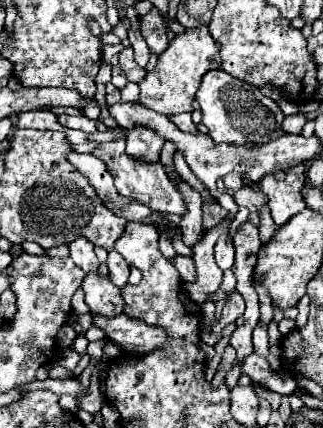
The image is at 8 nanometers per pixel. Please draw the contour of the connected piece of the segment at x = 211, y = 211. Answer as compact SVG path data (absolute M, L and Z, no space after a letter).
M217 202L211 204L211 206L205 204L205 210L203 210L203 232L207 232L209 228L217 226L225 216L227 216L227 210L221 208Z

